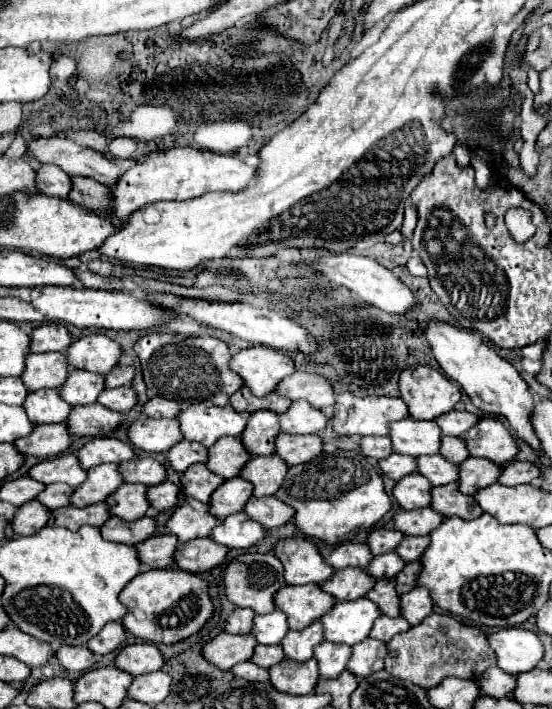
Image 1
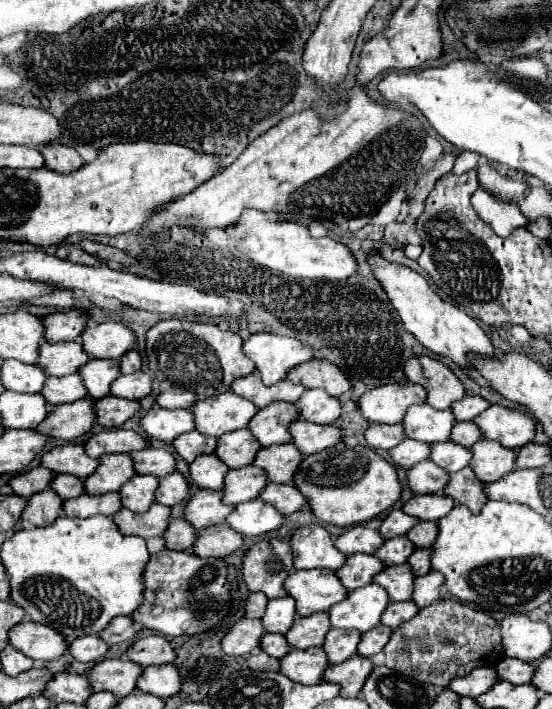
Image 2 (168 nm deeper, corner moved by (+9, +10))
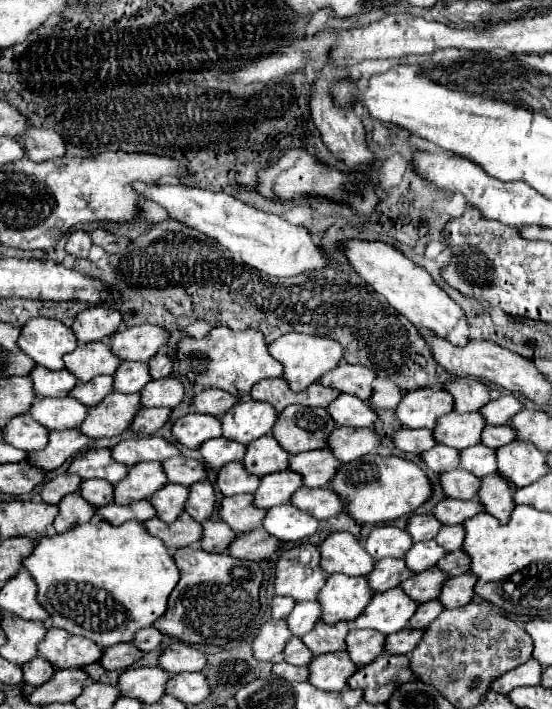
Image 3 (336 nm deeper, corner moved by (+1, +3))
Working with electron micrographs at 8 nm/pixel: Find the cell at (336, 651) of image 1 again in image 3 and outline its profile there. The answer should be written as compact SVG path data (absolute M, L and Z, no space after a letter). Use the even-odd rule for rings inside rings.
M351 629L347 635L347 651L359 667L367 665L385 651L385 635L373 629Z

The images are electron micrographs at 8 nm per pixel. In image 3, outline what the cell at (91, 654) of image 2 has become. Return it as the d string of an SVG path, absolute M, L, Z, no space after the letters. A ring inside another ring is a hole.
M121 643L103 651L101 665L109 671L125 671L131 667L131 663L139 661L141 657L143 653L133 643Z

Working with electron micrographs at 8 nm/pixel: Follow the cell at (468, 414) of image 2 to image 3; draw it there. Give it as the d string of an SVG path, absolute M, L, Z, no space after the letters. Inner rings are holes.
M505 395L505 397L489 401L485 405L485 409L481 409L481 415L485 417L485 421L489 425L505 425L521 409L523 409L523 405L519 403L519 399L515 395Z

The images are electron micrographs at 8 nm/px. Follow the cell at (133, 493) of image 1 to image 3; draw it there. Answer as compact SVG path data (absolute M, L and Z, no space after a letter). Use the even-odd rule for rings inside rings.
M167 483L163 489L159 489L157 493L153 493L149 497L149 501L157 509L157 517L159 519L163 519L165 523L173 523L183 513L187 495L189 495L187 487Z

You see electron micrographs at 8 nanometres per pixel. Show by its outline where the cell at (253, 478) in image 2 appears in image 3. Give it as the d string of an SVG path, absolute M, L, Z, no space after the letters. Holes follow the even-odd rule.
M279 471L261 477L261 485L255 493L255 505L257 507L275 507L285 505L291 501L293 493L303 487L301 475L295 471Z

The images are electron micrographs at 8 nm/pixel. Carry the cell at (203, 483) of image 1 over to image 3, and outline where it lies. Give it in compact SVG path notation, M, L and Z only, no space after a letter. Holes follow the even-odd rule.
M229 463L229 465L219 469L217 487L225 497L227 495L239 495L239 493L255 493L259 487L259 479L261 477L249 473L245 469L245 465Z

